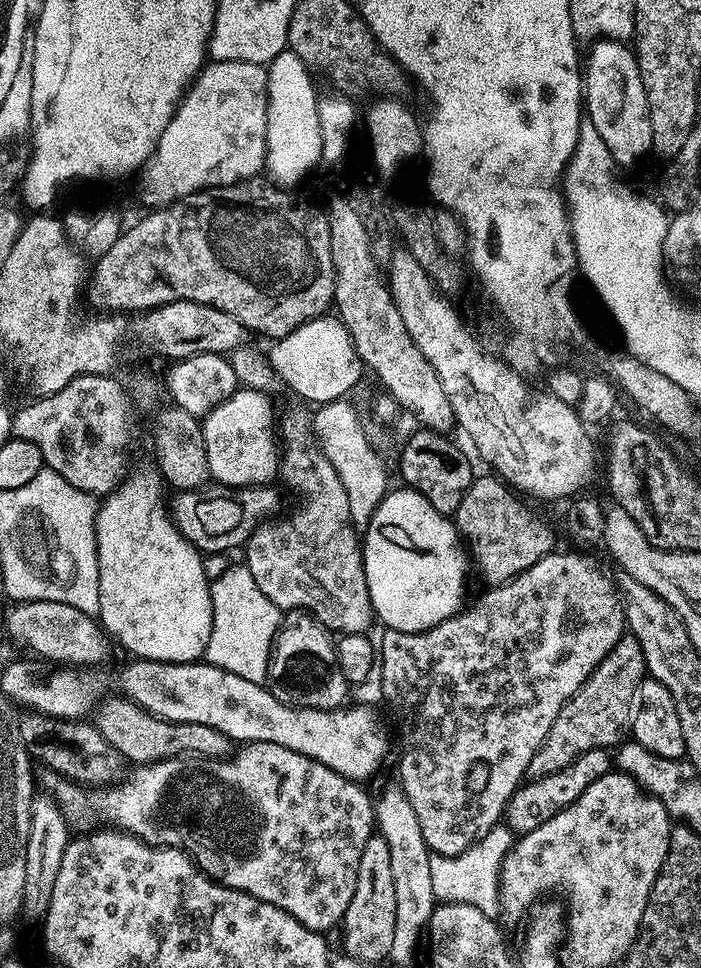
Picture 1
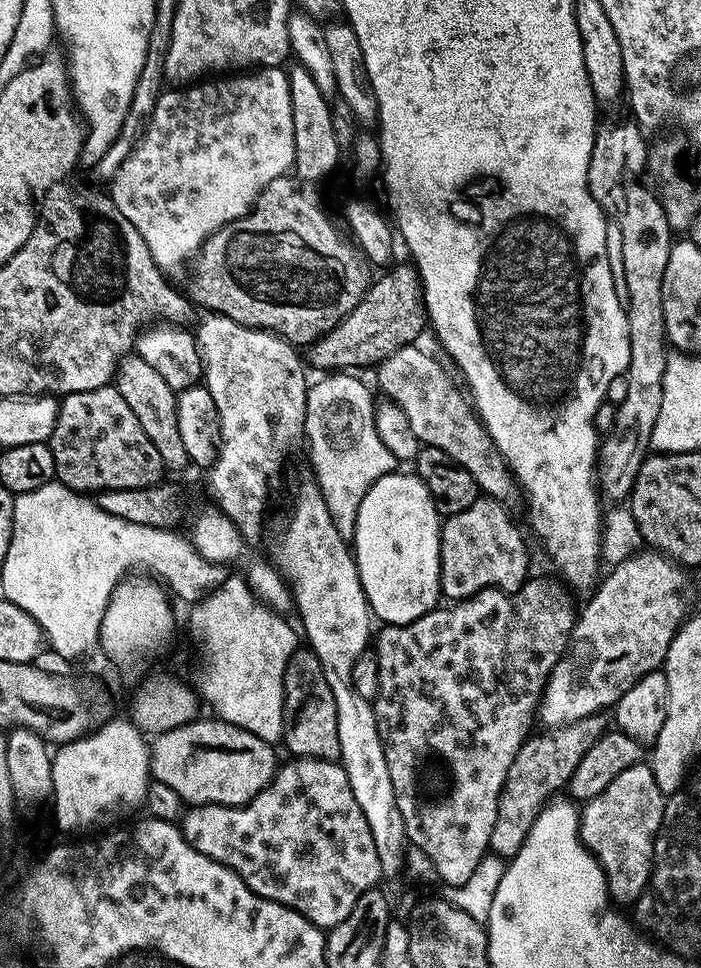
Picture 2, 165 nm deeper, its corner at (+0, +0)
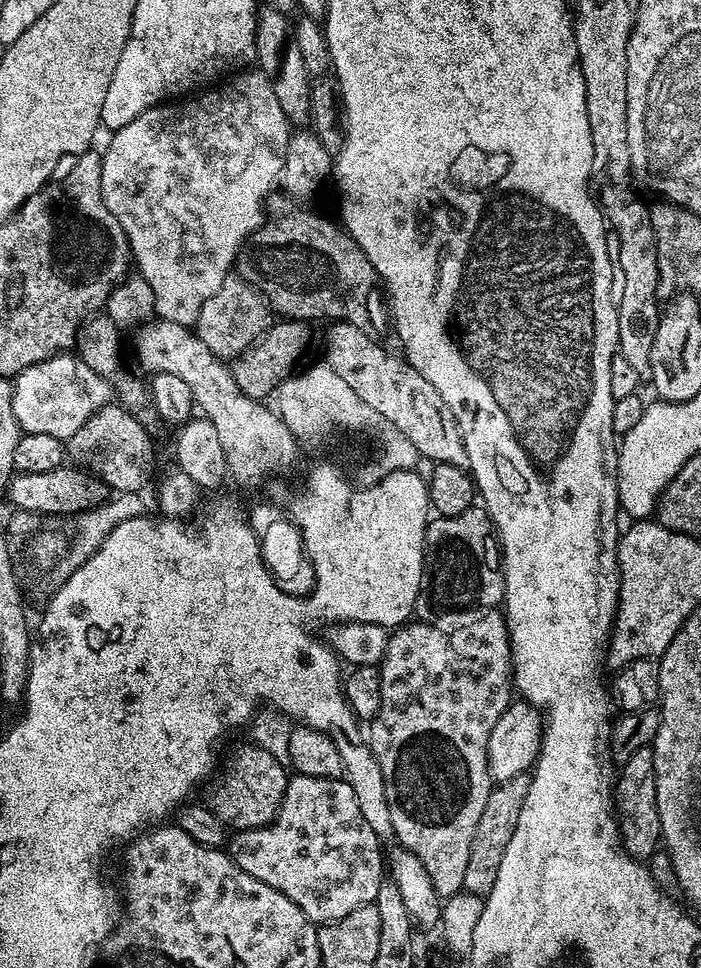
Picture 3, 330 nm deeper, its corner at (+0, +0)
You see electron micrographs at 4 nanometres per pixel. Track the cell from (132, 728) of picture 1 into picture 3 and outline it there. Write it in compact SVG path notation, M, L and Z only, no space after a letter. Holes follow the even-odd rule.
M248 742L229 758L228 773L212 788L210 807L229 829L262 828L275 820L289 779L289 773L283 763L257 743Z

